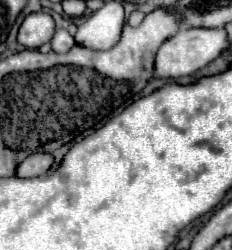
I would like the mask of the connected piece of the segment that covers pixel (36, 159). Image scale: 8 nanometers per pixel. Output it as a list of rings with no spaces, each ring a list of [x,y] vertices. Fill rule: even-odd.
[[[38,152],[28,156],[16,170],[18,178],[34,178],[34,176],[44,176],[50,166],[54,164],[54,156],[46,154],[46,152]]]

